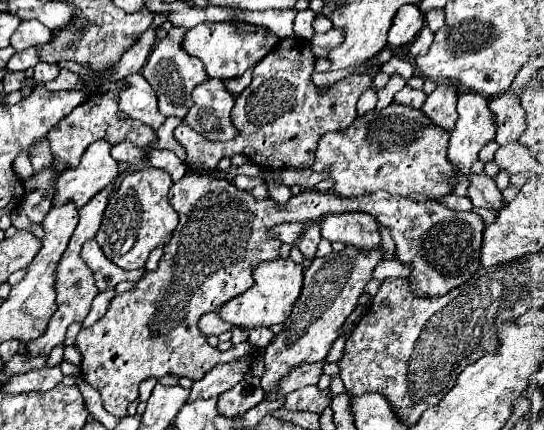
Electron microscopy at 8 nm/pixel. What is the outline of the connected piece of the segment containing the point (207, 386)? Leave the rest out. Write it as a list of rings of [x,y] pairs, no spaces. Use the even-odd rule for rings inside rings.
[[[244,360],[228,366],[212,368],[210,372],[204,374],[202,380],[194,382],[188,402],[194,402],[196,398],[212,398],[222,394],[224,390],[230,390],[234,384],[238,384],[246,376],[246,372],[248,372],[248,364]]]

